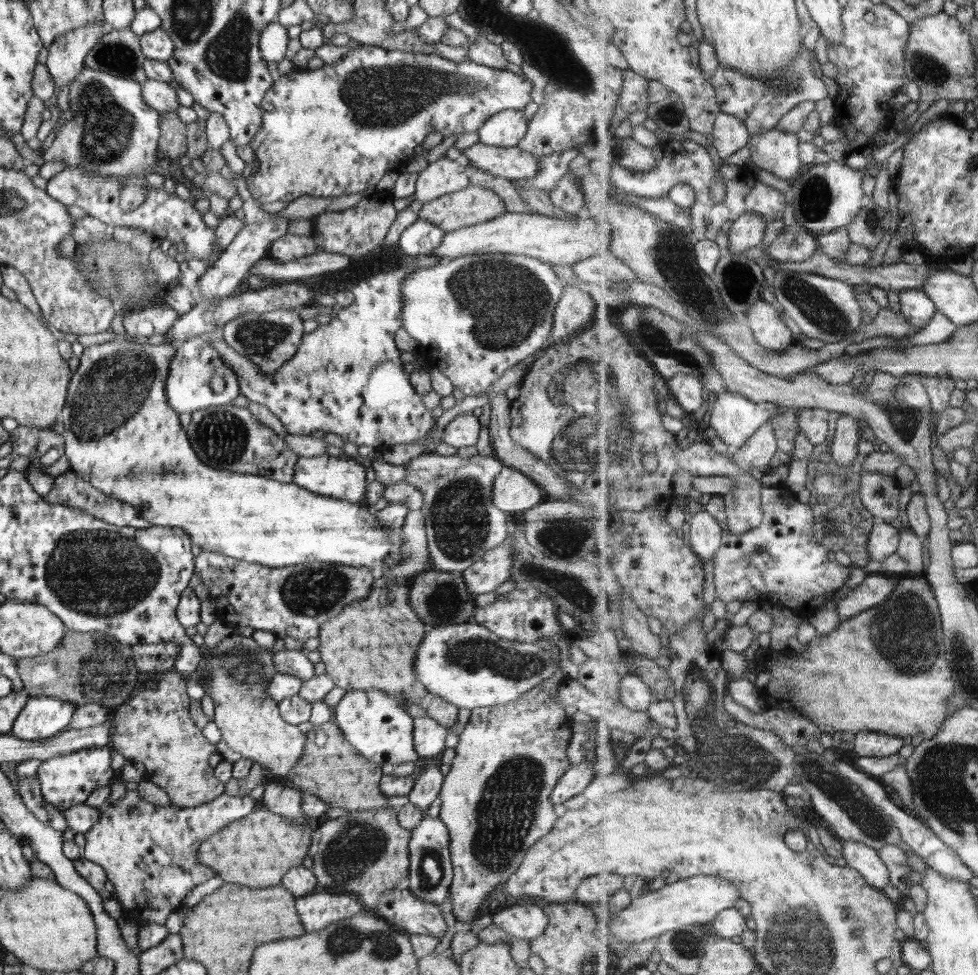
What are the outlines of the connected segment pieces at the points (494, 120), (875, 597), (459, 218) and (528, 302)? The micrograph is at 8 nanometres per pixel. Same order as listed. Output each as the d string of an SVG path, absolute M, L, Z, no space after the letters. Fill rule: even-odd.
M522 110L496 112L477 130L479 142L493 147L513 147L527 131L527 119Z
M870 574L869 578L856 587L837 605L841 622L878 606L888 600L896 590L896 583L885 574Z
M470 184L468 187L452 194L440 196L430 202L424 203L419 212L419 218L441 228L444 233L459 230L468 225L480 224L492 220L507 212L504 200L497 192L486 187Z
M480 254L480 255L466 255L455 258L454 260L447 260L439 262L434 267L421 267L414 269L412 273L406 273L406 279L402 281L402 328L422 346L434 346L434 350L442 352L442 358L452 358L454 356L454 377L450 377L454 389L460 389L465 396L478 396L490 389L492 382L498 380L508 368L518 364L520 360L528 358L530 354L534 354L536 350L544 348L549 344L550 332L552 332L552 322L554 322L555 306L565 287L564 280L561 280L556 272L552 269L551 264L544 261L524 255L509 255L509 254Z

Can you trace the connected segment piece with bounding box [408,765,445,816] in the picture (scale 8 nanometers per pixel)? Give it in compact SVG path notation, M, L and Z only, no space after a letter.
M430 765L423 769L418 778L414 779L414 786L408 798L409 802L422 808L423 816L427 816L427 811L431 811L431 805L438 802L444 773L444 768Z

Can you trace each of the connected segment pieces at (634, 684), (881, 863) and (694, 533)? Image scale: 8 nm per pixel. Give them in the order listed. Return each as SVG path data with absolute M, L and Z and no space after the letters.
M630 674L622 678L620 697L627 707L636 711L650 711L654 702L659 698L654 689L640 674Z
M840 839L843 842L843 856L847 859L847 864L860 870L872 886L885 889L892 884L892 871L878 849L858 840Z
M703 509L696 513L691 524L691 544L699 556L707 562L715 562L725 543L724 526L714 513Z

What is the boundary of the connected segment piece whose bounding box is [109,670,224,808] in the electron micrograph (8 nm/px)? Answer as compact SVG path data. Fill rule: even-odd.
M175 670L158 674L150 682L142 682L132 700L111 710L112 738L109 746L127 760L142 762L145 766L144 780L154 782L167 792L172 805L180 808L195 807L214 800L224 793L224 783L215 777L208 758L217 752L192 718L189 711L190 699L186 693L186 680Z

